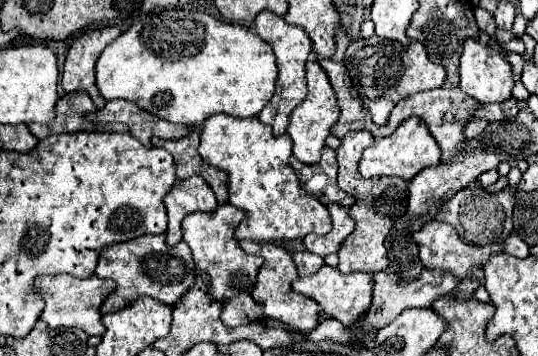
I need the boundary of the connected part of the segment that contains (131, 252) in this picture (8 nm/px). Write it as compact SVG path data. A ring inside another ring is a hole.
M143 235L125 243L113 243L101 249L99 263L95 269L97 277L109 277L117 283L115 291L103 301L101 313L113 313L137 297L149 295L165 305L175 305L179 297L193 287L195 283L195 269L191 275L191 251L185 241L179 241L175 247L165 245L165 235ZM147 257L147 263L145 263Z

